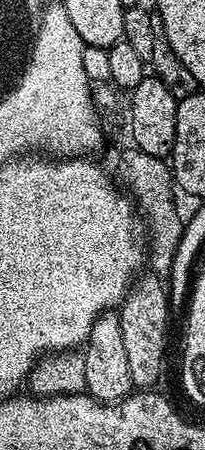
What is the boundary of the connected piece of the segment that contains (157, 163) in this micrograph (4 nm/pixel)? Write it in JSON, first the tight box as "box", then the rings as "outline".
{"box":[119,146,185,279],"outline":[[[131,146],[121,156],[119,174],[122,180],[120,180],[120,183],[132,196],[145,221],[148,236],[147,260],[150,269],[156,277],[168,279],[185,225],[179,220],[175,211],[173,198],[175,185],[170,167],[164,159],[151,156],[149,153],[141,152]]]}

